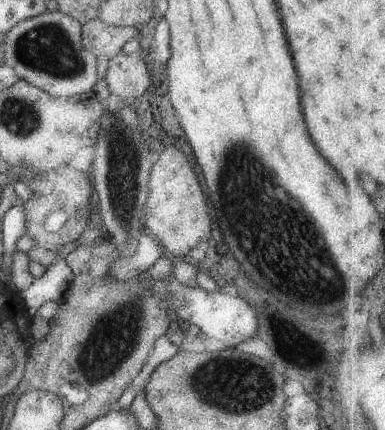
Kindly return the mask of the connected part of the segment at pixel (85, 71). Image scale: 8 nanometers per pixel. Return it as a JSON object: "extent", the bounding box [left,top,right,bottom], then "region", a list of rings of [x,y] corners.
{"extent":[4,10,97,97],"region":[[[47,10],[27,20],[17,22],[4,35],[4,64],[13,70],[13,74],[55,97],[75,97],[90,95],[91,88],[97,82],[95,58],[83,48],[81,27],[73,18],[62,12]]]}

